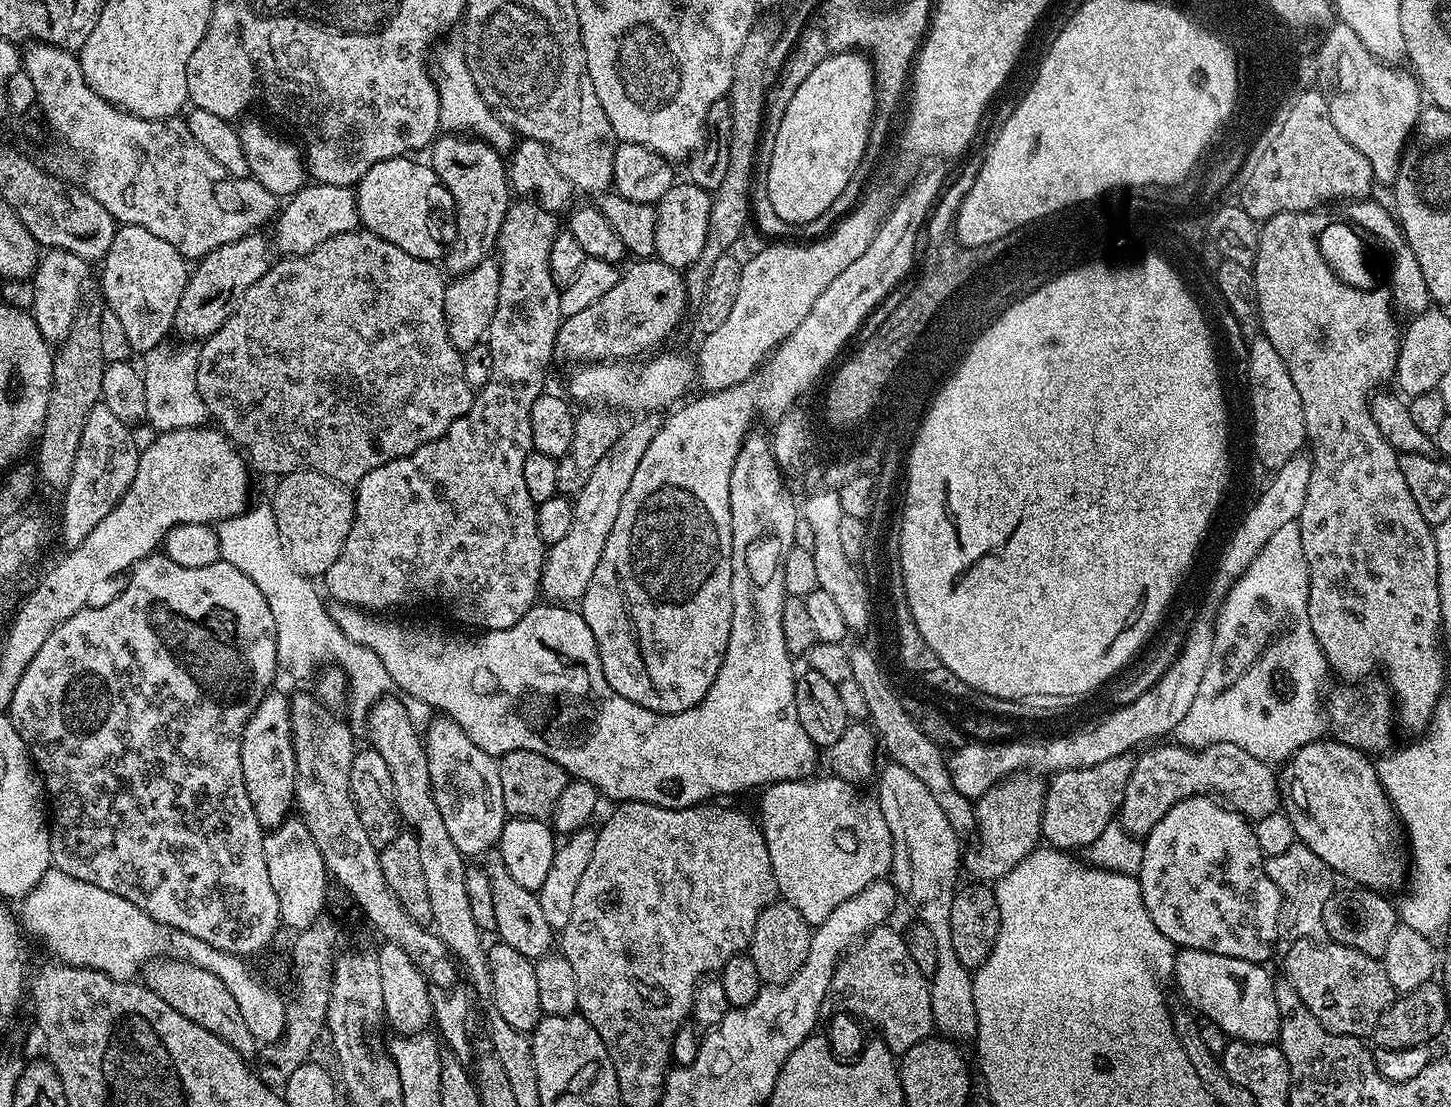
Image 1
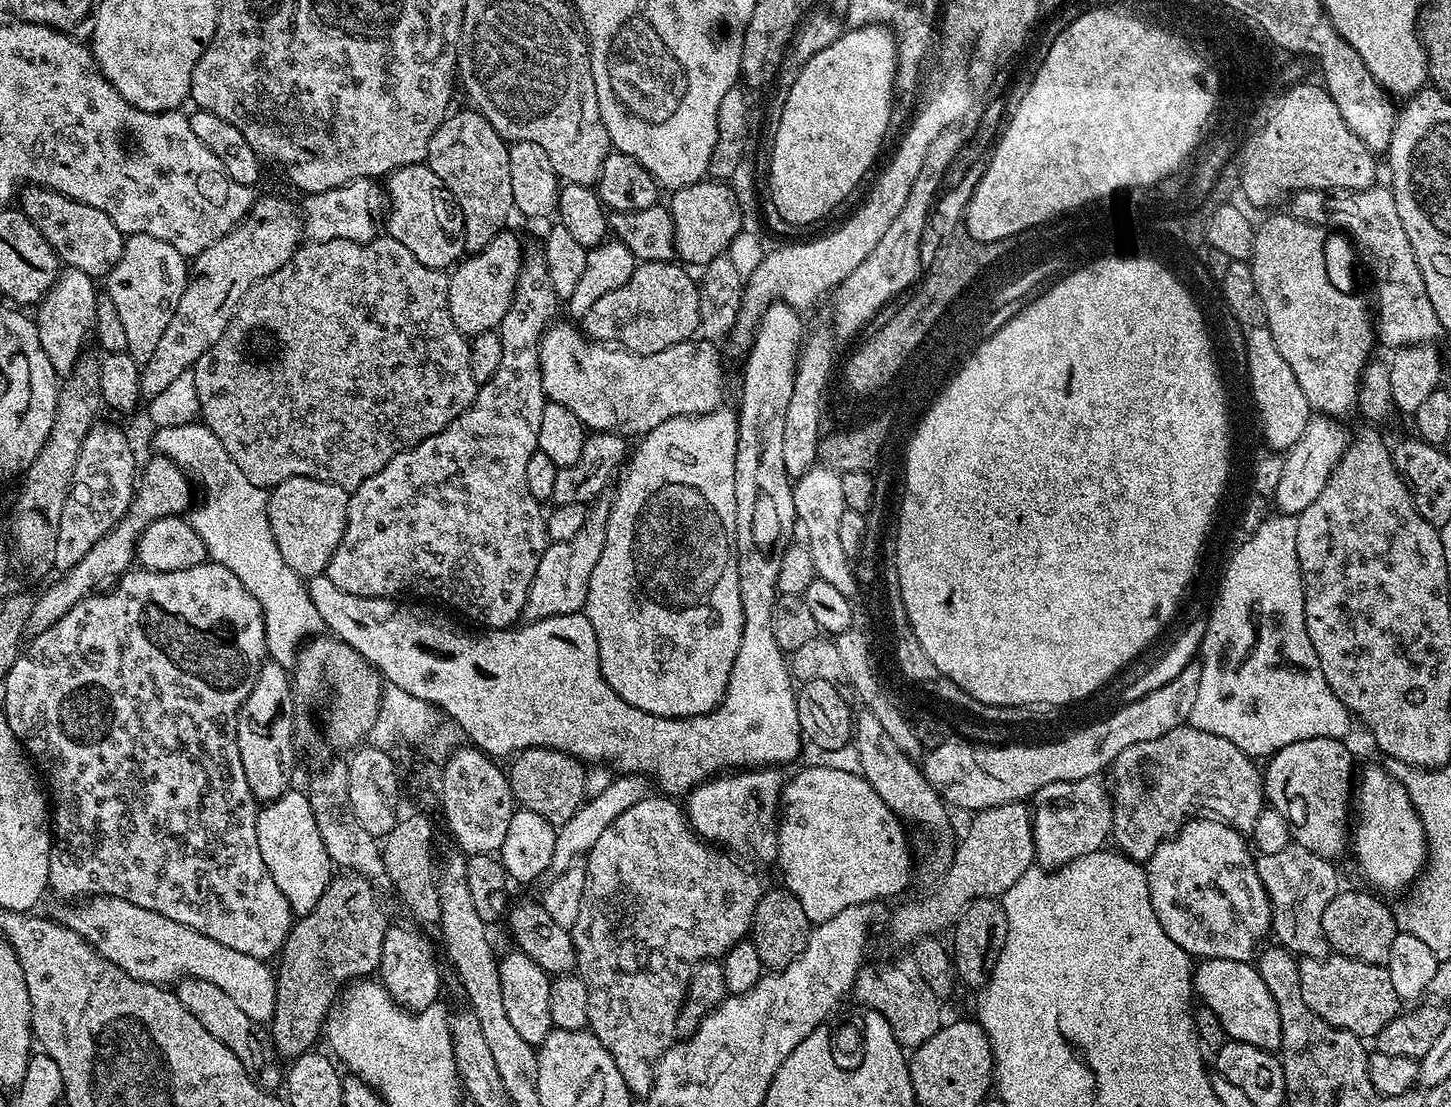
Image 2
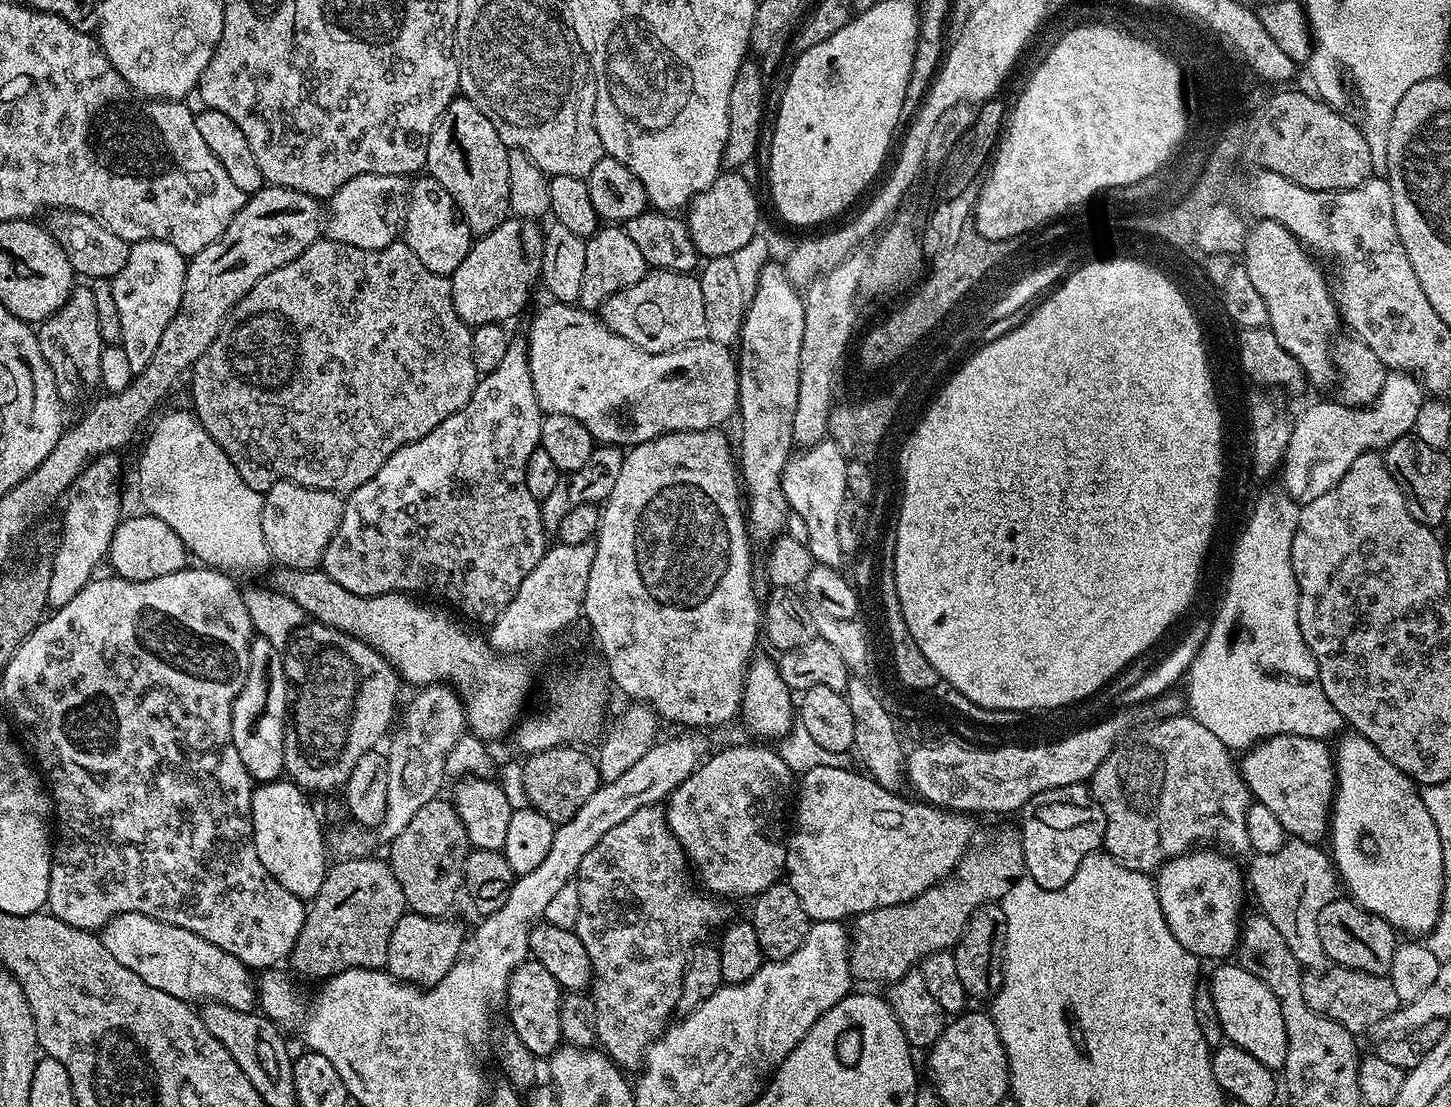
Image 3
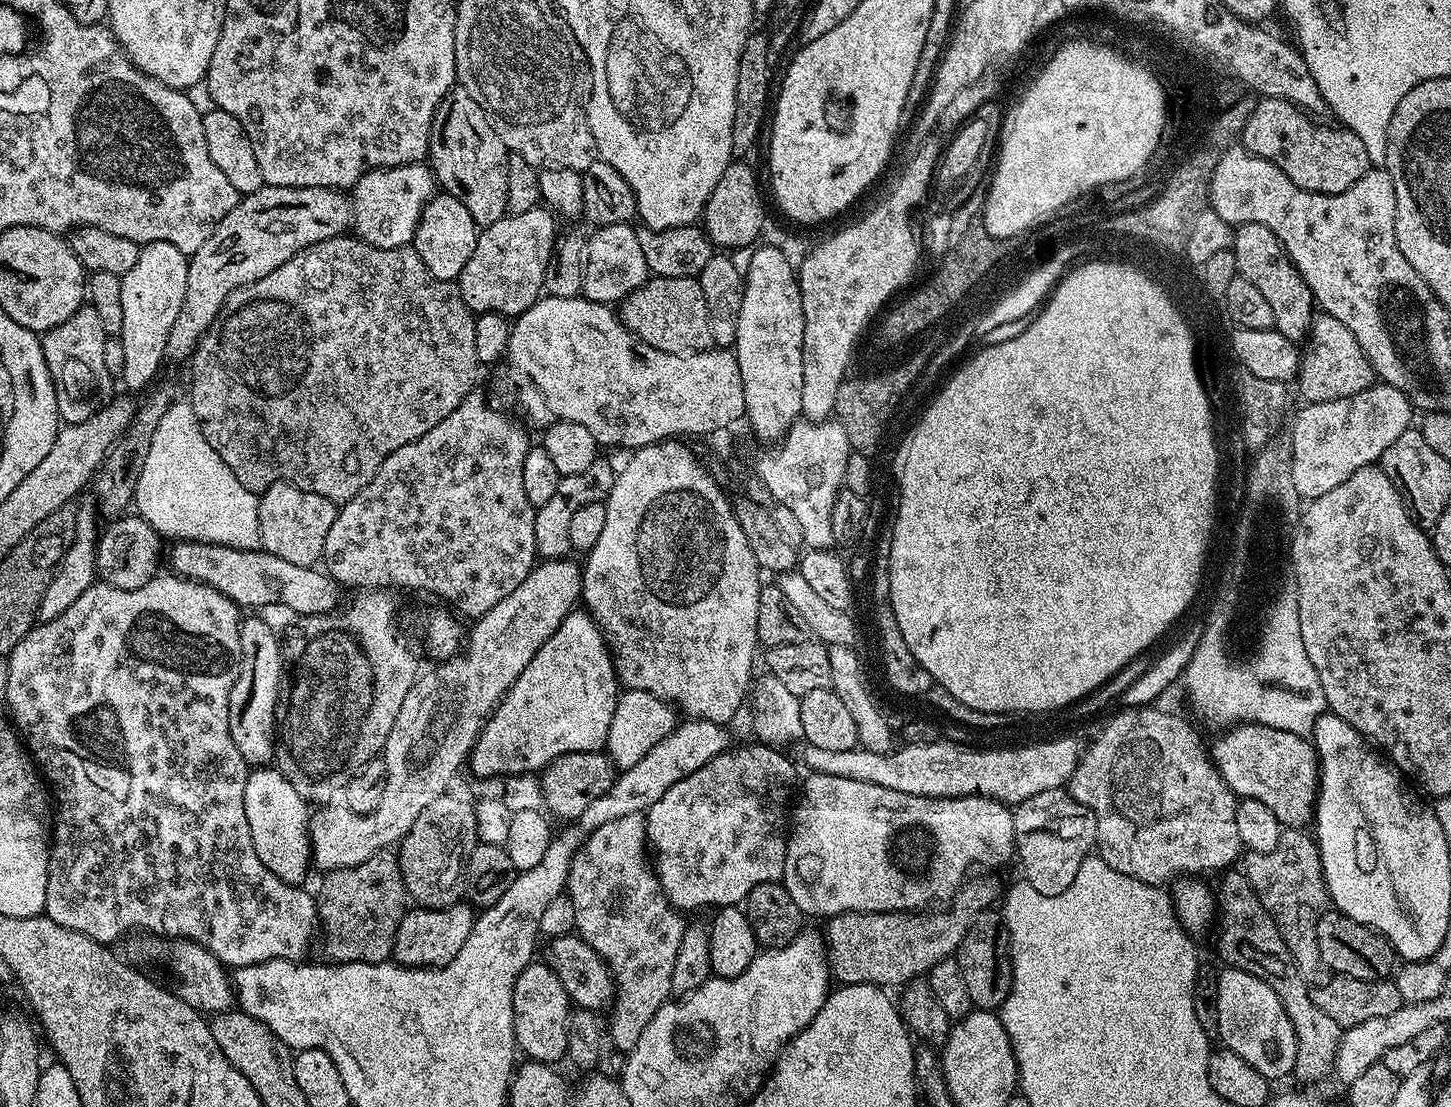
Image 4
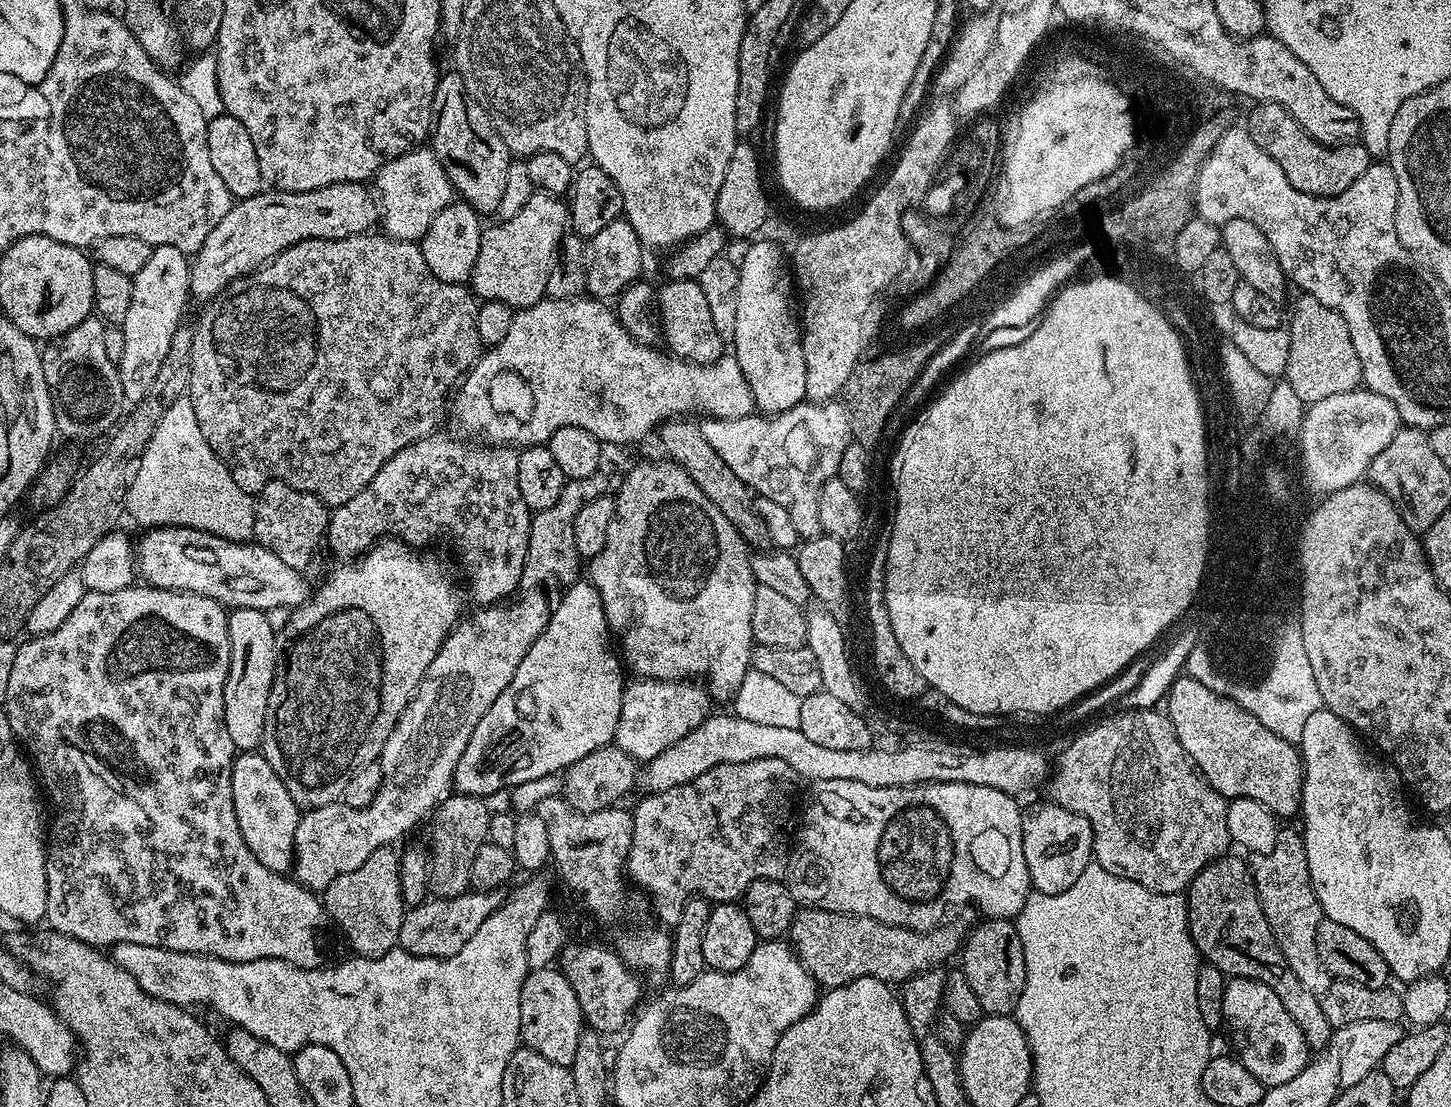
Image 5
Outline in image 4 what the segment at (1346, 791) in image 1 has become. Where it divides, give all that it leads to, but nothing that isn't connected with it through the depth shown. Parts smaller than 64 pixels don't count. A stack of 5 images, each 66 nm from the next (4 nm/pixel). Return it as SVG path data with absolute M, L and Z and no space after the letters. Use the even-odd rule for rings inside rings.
M1238 724L1210 744L1210 755L1226 786L1237 797L1262 802L1284 828L1307 829L1316 814L1316 792L1320 788L1320 759L1308 736L1274 730L1261 724Z

